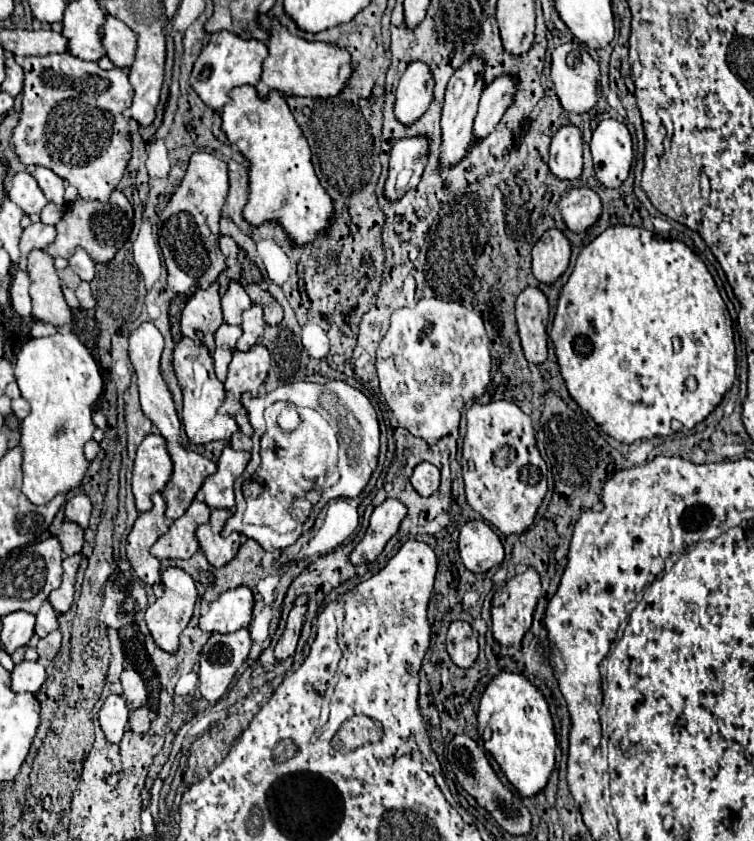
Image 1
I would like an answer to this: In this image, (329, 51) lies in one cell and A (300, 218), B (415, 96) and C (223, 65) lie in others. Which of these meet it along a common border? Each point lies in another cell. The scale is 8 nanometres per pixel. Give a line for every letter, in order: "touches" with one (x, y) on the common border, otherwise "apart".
A: touches (259, 95)
B: apart
C: touches (262, 62)

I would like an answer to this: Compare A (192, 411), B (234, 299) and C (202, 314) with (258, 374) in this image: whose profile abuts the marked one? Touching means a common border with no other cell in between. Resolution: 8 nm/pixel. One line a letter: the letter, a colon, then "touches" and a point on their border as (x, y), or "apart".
A: touches (227, 413)
B: apart
C: apart

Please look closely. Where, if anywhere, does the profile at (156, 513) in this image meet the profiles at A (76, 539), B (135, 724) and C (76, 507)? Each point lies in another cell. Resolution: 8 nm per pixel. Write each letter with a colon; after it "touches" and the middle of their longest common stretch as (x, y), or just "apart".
A: apart
B: apart
C: apart

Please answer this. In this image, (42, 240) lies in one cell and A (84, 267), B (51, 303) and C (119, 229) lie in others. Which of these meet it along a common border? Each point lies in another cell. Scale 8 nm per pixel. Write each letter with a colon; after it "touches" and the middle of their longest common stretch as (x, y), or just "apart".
A: apart
B: touches (29, 253)
C: touches (54, 237)

